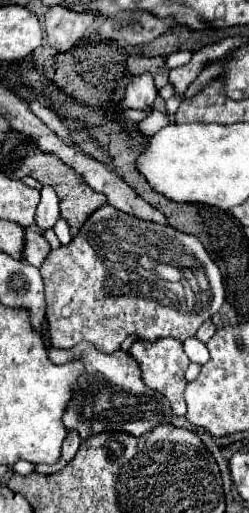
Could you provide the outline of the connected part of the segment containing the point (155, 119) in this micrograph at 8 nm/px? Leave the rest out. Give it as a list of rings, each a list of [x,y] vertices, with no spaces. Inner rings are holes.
[[[153,110],[145,120],[141,120],[141,122],[137,124],[137,130],[143,132],[143,134],[147,134],[147,136],[153,136],[155,132],[159,132],[159,130],[161,130],[163,126],[167,126],[167,124],[169,124],[167,114]]]

